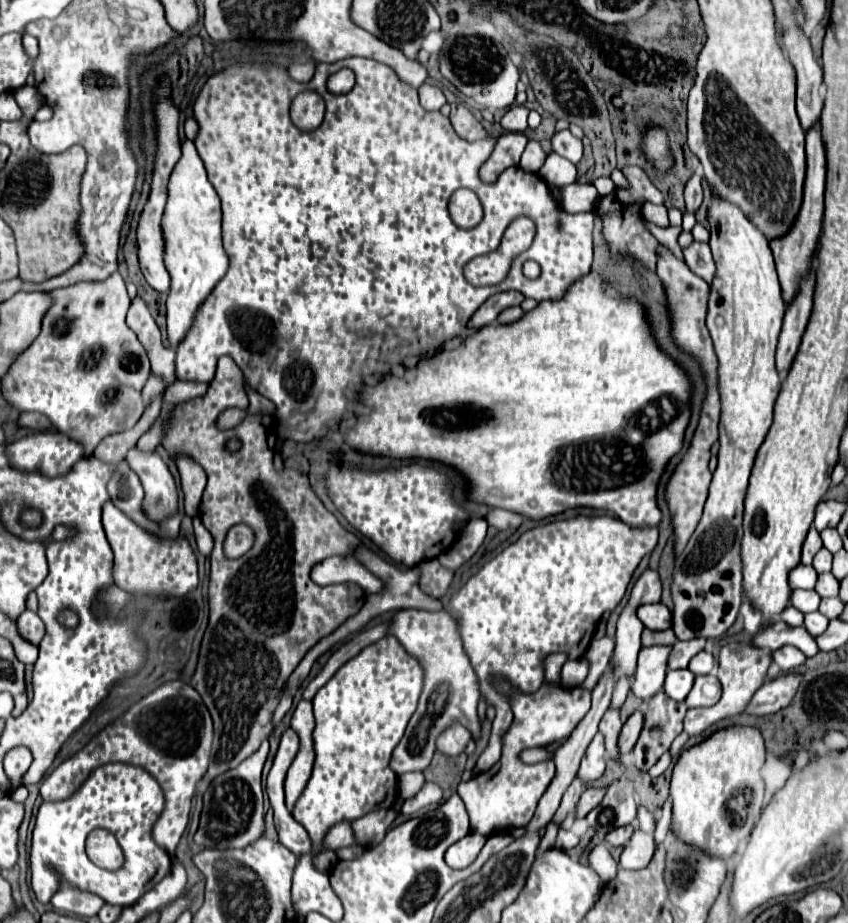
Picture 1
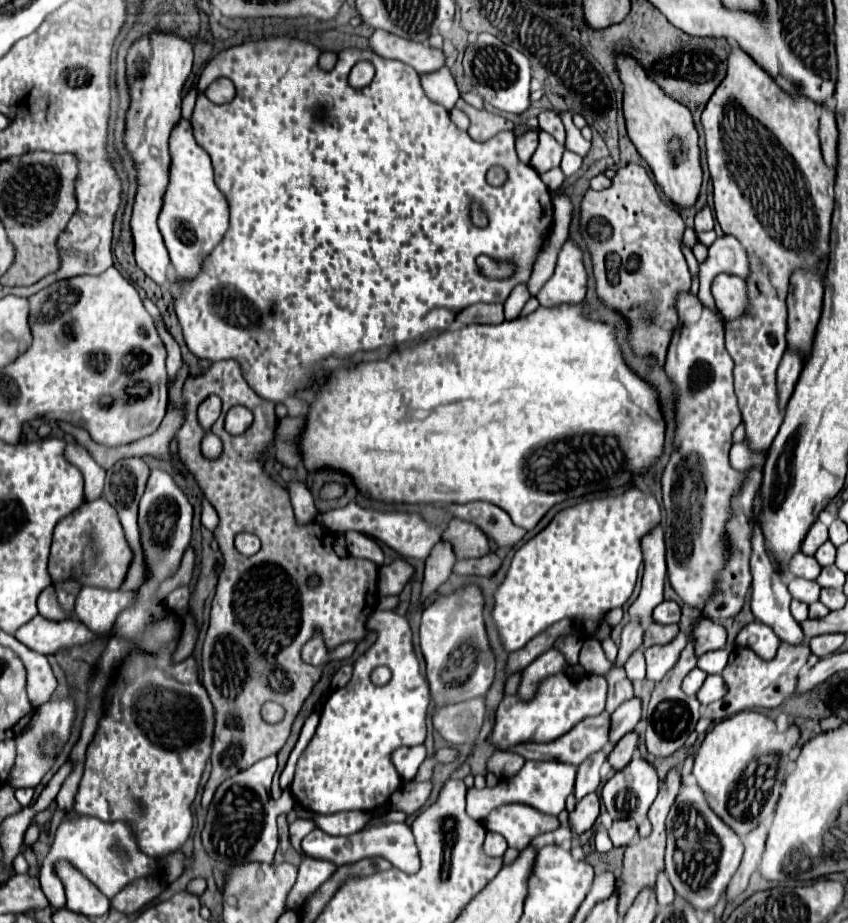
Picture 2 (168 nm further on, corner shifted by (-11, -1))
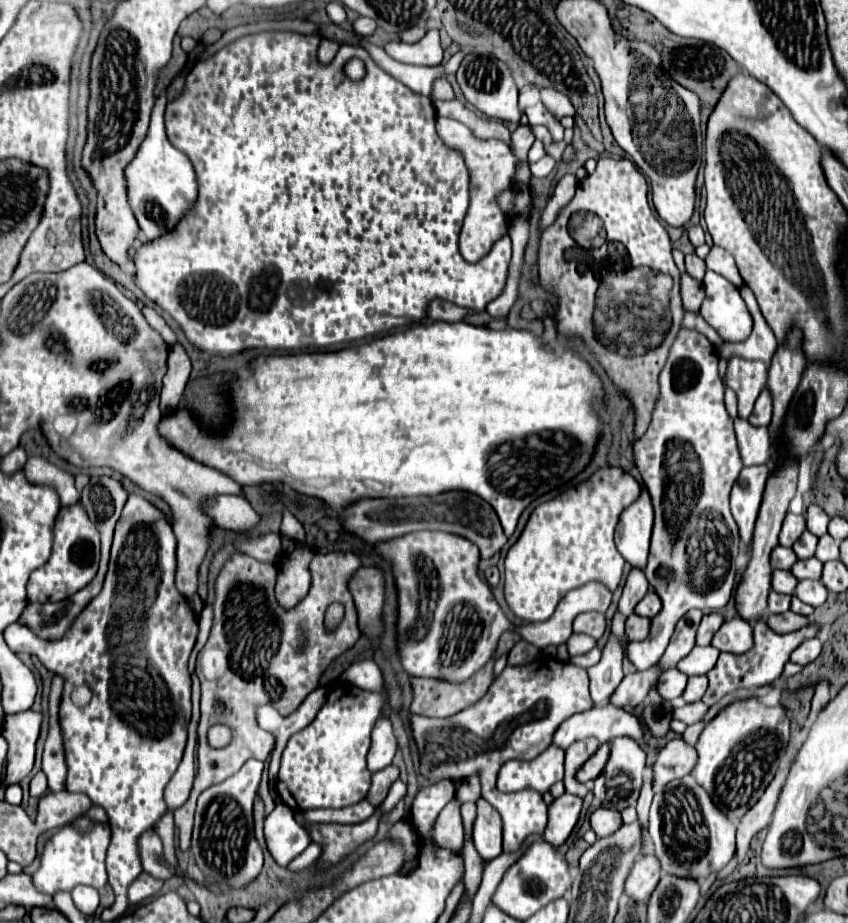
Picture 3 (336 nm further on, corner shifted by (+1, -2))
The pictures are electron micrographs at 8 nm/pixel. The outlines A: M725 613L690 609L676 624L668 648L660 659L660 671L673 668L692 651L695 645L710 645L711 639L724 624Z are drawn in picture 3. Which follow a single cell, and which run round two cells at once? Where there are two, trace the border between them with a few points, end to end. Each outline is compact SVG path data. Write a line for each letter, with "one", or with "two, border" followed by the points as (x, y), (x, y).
A: two, border (706, 613), (701, 617), (696, 629), (695, 644)

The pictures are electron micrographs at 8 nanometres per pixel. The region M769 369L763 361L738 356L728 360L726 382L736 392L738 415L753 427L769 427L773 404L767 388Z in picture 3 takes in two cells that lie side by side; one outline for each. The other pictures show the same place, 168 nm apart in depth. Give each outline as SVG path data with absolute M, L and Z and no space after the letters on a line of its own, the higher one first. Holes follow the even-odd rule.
M738 356L728 360L726 382L736 392L738 415L748 419L760 392L767 388L769 369L763 361L747 360Z
M764 388L758 399L754 402L754 407L750 416L748 416L748 424L753 427L769 427L771 424L773 412L773 404L771 393L768 388Z

